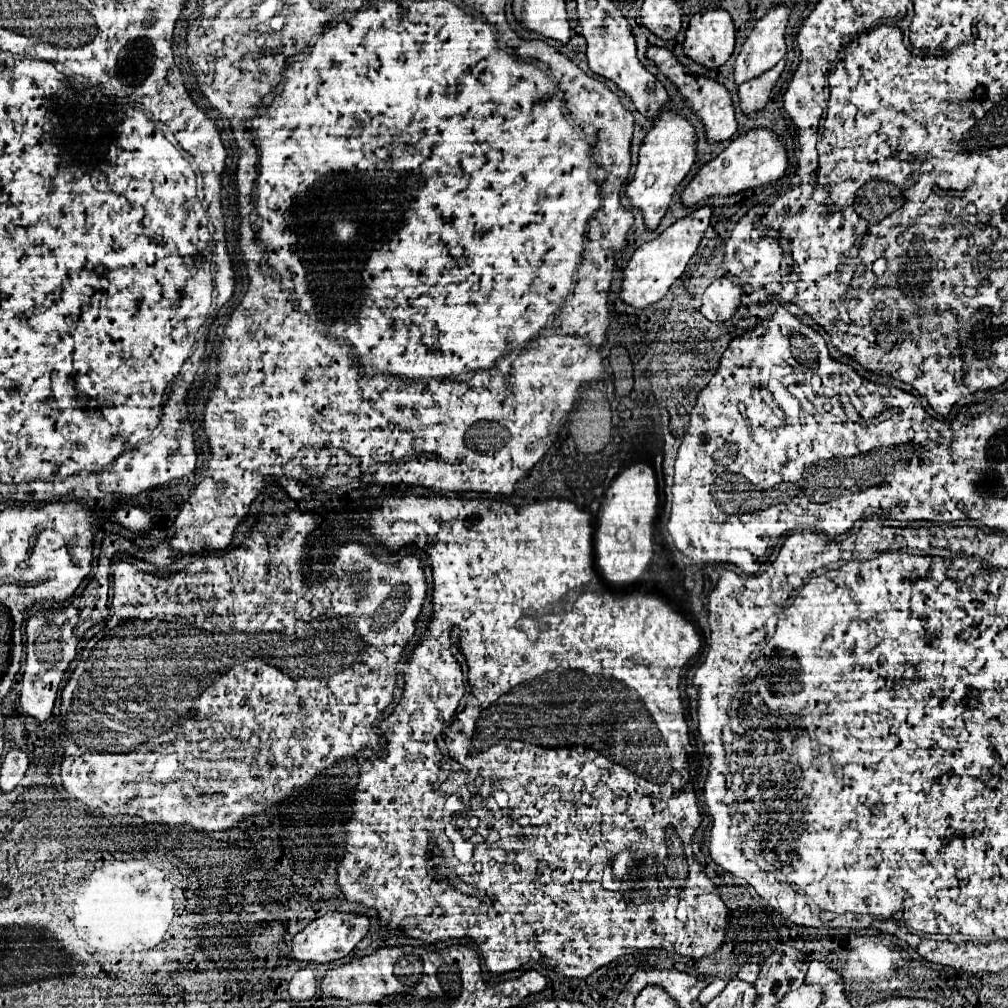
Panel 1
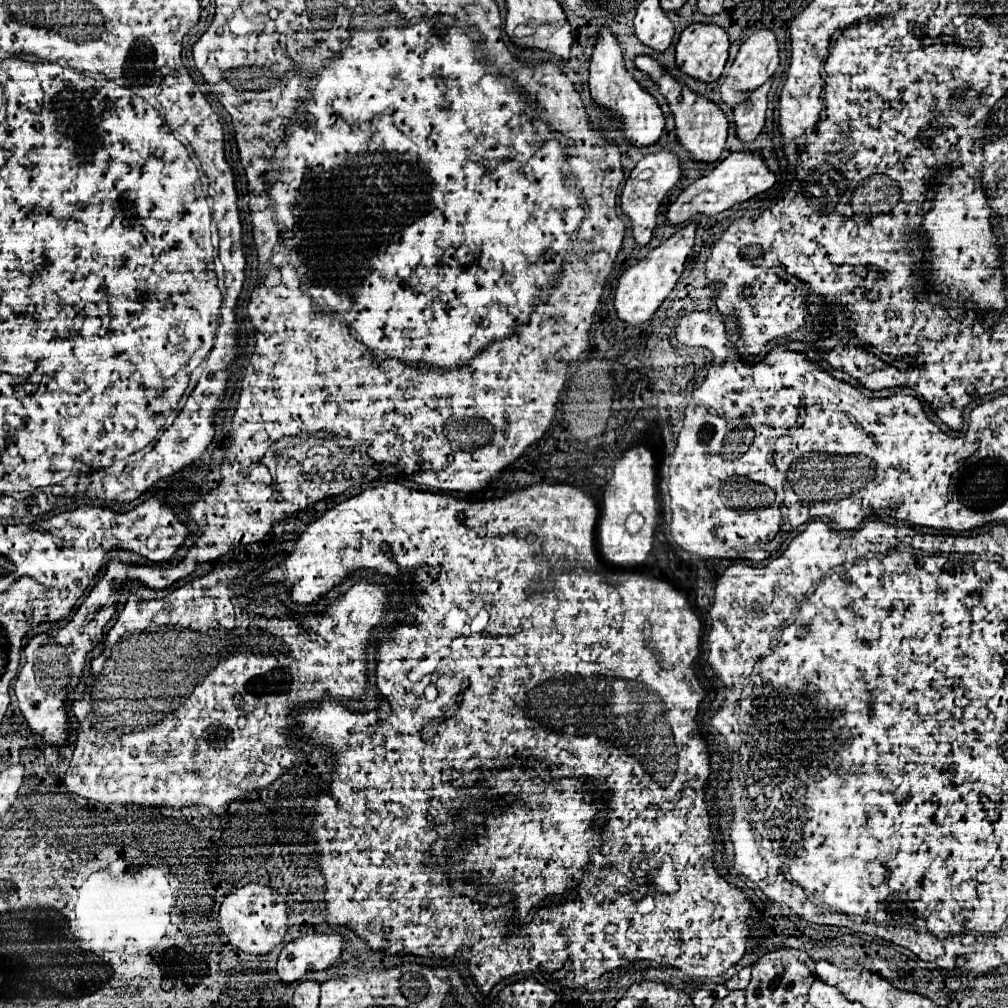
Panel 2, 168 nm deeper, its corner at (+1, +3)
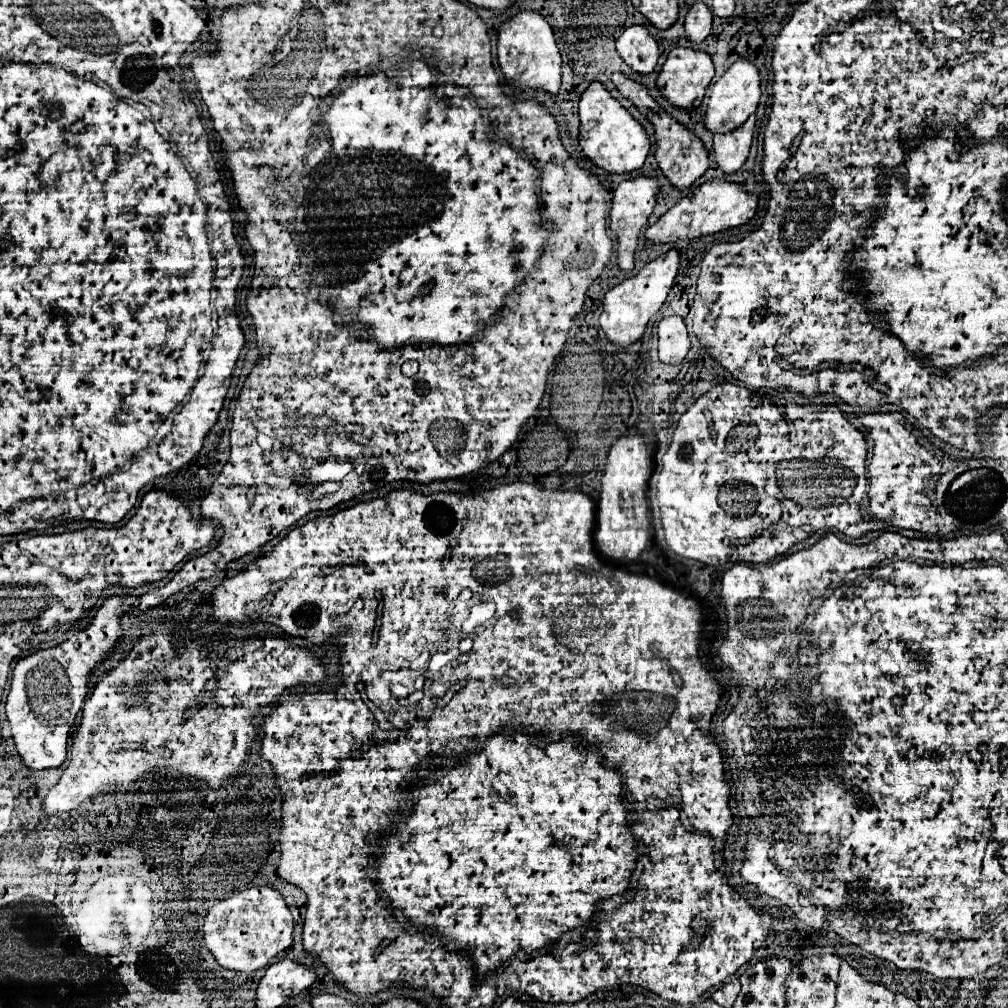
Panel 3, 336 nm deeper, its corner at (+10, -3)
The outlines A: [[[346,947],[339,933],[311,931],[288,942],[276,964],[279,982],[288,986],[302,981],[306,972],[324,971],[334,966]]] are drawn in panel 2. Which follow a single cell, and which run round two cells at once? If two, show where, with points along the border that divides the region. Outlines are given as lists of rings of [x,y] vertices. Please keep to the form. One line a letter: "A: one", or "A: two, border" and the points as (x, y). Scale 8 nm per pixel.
A: one

